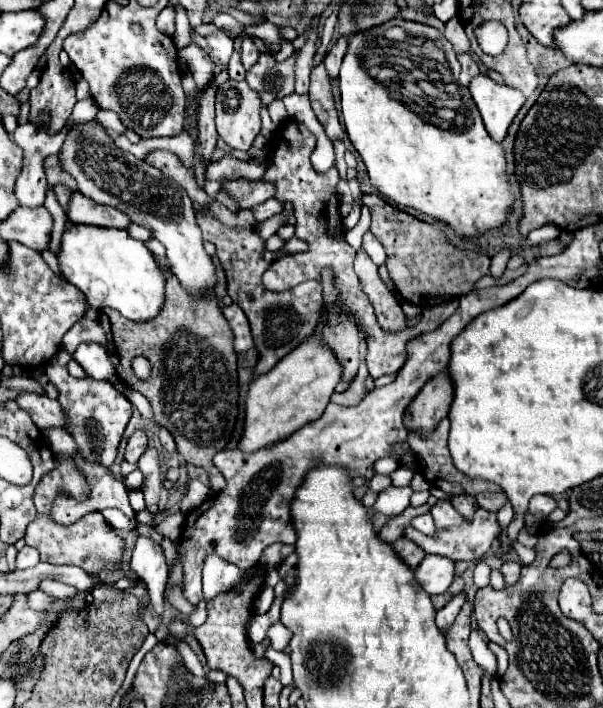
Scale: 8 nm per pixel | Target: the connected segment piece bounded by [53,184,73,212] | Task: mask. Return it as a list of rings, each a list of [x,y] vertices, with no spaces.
[[[57,184],[57,186],[53,186],[53,192],[55,192],[55,198],[57,198],[57,202],[61,204],[61,208],[67,212],[67,208],[69,208],[69,200],[71,200],[71,190],[67,188],[67,186],[63,186],[63,184]]]

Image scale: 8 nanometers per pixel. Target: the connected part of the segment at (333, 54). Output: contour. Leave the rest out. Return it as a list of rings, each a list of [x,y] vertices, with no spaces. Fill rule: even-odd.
[[[337,40],[335,48],[331,48],[331,50],[327,52],[325,60],[323,60],[325,70],[327,70],[329,78],[333,78],[333,80],[339,76],[339,68],[341,68],[341,60],[343,60],[345,50],[347,50],[347,42],[349,42],[349,40]]]

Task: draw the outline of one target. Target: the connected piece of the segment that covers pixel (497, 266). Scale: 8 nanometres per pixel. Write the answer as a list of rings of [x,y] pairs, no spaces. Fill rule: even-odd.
[[[503,250],[503,252],[499,252],[497,256],[491,258],[491,276],[493,278],[501,278],[503,276],[509,258],[511,258],[511,252],[509,250]]]

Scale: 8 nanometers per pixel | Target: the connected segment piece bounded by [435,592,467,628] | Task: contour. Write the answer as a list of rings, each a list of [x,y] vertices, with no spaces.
[[[461,592],[461,594],[457,594],[447,606],[443,606],[441,610],[437,610],[437,616],[435,616],[437,626],[439,626],[439,628],[447,628],[447,626],[451,626],[453,620],[457,618],[461,606],[465,604],[465,600],[467,600],[467,594]]]

